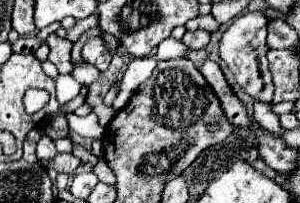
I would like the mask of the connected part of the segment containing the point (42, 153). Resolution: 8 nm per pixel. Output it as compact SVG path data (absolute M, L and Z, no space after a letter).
M44 134L44 136L38 140L38 146L36 146L36 156L38 156L38 160L40 160L42 164L46 164L46 162L52 160L56 154L58 154L58 152L56 152L56 148L54 148L54 140Z

